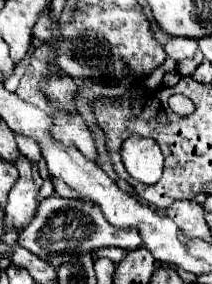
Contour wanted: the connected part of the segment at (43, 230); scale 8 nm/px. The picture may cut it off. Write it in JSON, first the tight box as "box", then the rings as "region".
{"box":[17,196,141,268],"region":[[[49,196],[39,202],[35,218],[21,230],[17,244],[31,250],[45,262],[51,262],[51,266],[59,268],[63,262],[69,262],[71,258],[79,258],[83,254],[95,254],[95,250],[103,246],[119,246],[125,250],[135,250],[141,246],[141,238],[137,230],[131,228],[123,230],[105,222],[95,202]]]}

